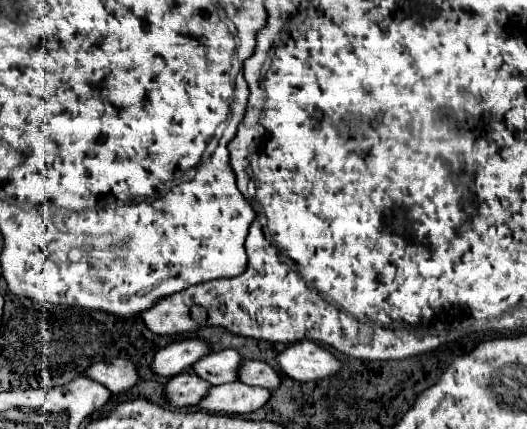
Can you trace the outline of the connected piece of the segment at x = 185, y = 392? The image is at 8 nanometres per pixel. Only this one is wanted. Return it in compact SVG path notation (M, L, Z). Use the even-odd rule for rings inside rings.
M183 372L179 376L173 376L165 384L167 400L175 408L197 406L207 396L207 388L211 388L211 384L203 382L203 378L199 378L197 374L191 374L191 372Z

